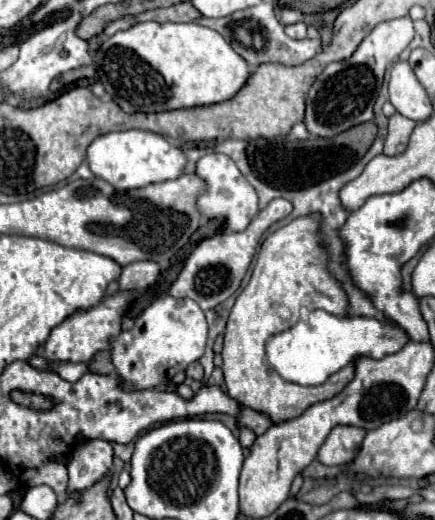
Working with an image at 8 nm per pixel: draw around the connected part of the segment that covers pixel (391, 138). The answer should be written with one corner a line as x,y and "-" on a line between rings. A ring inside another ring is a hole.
400,113
392,115
388,123
388,137
384,141
384,155
400,155
408,147
408,139
414,127
416,123
402,117

